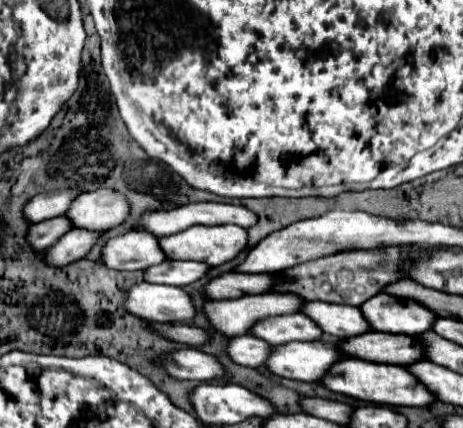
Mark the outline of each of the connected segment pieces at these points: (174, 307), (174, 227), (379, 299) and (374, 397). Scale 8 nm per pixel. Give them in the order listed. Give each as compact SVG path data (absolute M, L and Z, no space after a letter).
M147 282L131 286L125 306L135 316L163 324L193 320L193 316L197 314L191 296L183 288Z
M195 202L187 206L179 206L169 212L147 212L139 222L139 230L151 230L155 236L171 236L189 226L205 224L237 224L243 228L251 228L257 224L257 214L245 206L235 204L217 204L217 202Z
M379 292L377 296L369 298L361 306L361 310L367 316L367 320L371 320L373 330L381 330L389 334L419 336L427 330L413 330L413 328L433 328L435 320L439 318L433 310L429 310L421 302L401 300L387 292Z
M345 358L343 362L335 364L321 380L321 384L333 392L385 406L431 406L433 402L437 402L437 396L423 382L419 382L419 378L415 378L407 370L407 366L379 364L361 358Z

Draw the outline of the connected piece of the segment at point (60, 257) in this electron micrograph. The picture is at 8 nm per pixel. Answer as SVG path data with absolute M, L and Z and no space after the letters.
M73 228L49 248L47 258L51 258L51 262L55 262L55 266L65 266L67 262L85 258L101 236L103 236L103 232Z

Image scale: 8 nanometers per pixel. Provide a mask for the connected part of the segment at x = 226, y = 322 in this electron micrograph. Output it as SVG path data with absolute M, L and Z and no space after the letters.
M267 292L267 294L257 294L257 296L245 296L245 298L237 298L237 300L217 300L217 302L209 302L205 306L205 314L209 318L209 322L213 324L213 330L225 336L243 336L249 334L251 328L271 316L281 316L281 314L297 314L305 304L305 298L301 298L299 294L291 294L291 292Z

